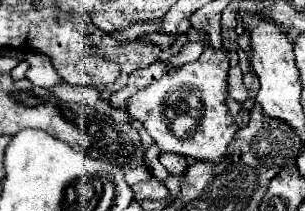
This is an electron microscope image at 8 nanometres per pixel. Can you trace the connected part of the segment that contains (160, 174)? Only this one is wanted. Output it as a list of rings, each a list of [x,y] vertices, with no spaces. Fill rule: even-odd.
[[[152,145],[145,152],[145,162],[151,174],[159,179],[159,181],[164,182],[168,178],[169,173],[165,167],[161,165],[159,156],[160,151],[158,147],[156,145]]]

